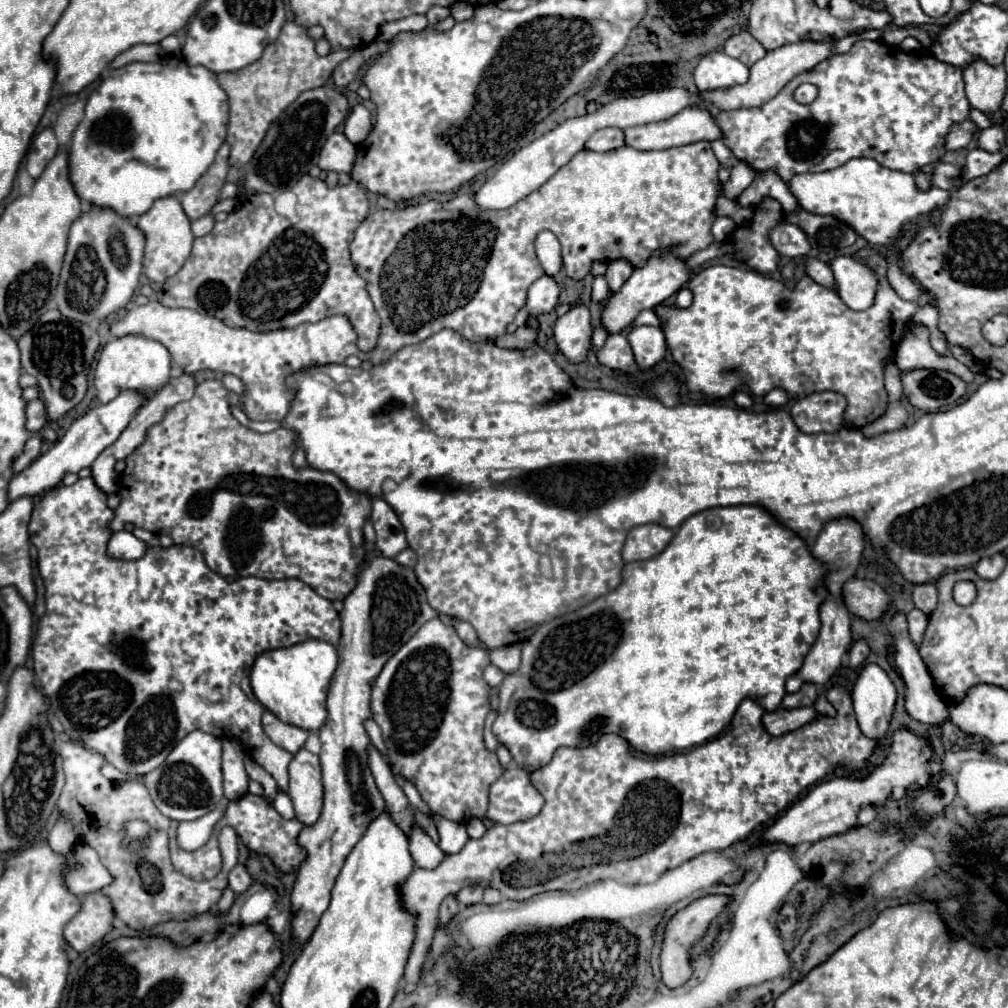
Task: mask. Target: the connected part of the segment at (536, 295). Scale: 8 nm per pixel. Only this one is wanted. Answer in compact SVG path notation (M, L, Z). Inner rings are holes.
M548 274L540 276L540 278L530 286L530 290L528 290L528 300L526 300L524 308L516 314L514 322L508 326L508 334L512 334L516 328L524 326L530 312L536 314L536 316L540 316L542 312L550 312L552 308L556 308L556 304L558 304L558 294L560 294L558 282L556 282L552 276L548 276Z

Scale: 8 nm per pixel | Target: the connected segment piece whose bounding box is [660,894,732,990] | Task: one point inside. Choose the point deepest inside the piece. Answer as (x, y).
(688, 926)

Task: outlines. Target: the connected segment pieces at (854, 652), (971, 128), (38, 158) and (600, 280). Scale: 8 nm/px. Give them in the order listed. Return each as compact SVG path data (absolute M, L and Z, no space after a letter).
M864 640L854 642L850 652L848 652L848 668L860 668L866 662L868 654L870 654L870 648L868 648L868 644Z
M966 120L966 122L960 122L960 124L954 124L950 134L946 136L946 148L948 150L960 150L960 148L966 148L972 140L972 134L976 132L976 126L972 120Z
M46 128L42 130L30 144L28 154L26 154L26 172L36 180L40 174L46 170L48 162L56 156L58 144L54 138L54 130Z
M596 276L594 284L592 284L592 300L596 302L604 302L608 298L608 284L605 276Z

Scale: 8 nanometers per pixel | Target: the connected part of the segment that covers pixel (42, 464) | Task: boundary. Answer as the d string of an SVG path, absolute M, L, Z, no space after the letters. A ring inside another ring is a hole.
M126 390L126 392L120 392L112 402L100 404L94 410L90 410L88 414L84 414L82 418L74 420L72 426L68 428L68 432L64 434L64 438L60 438L48 452L40 454L36 458L36 462L32 462L28 468L24 468L22 472L12 476L12 480L8 482L8 498L18 500L24 496L30 496L30 498L42 496L48 490L56 488L62 482L64 474L68 474L68 472L78 474L82 468L90 468L92 462L98 458L98 454L118 440L120 432L128 426L128 422L138 412L142 402L144 402L144 398L138 392Z

